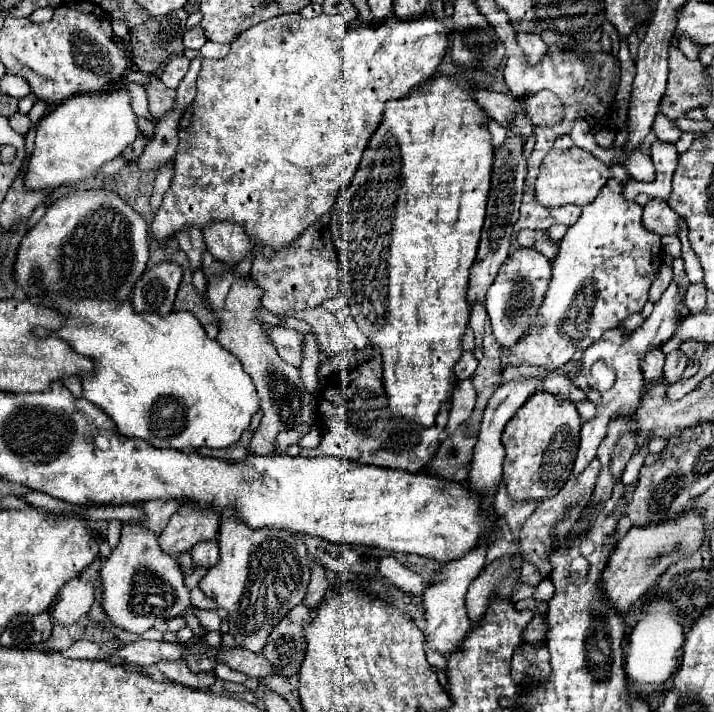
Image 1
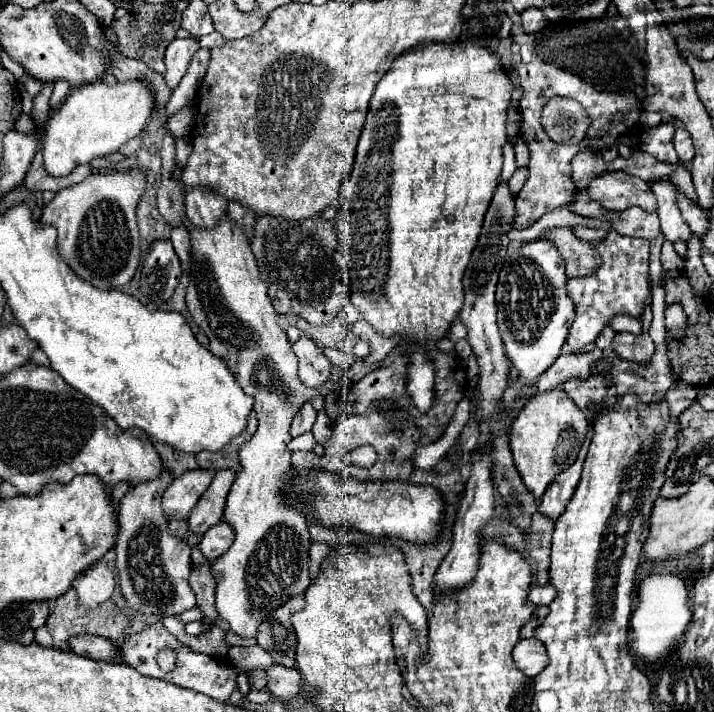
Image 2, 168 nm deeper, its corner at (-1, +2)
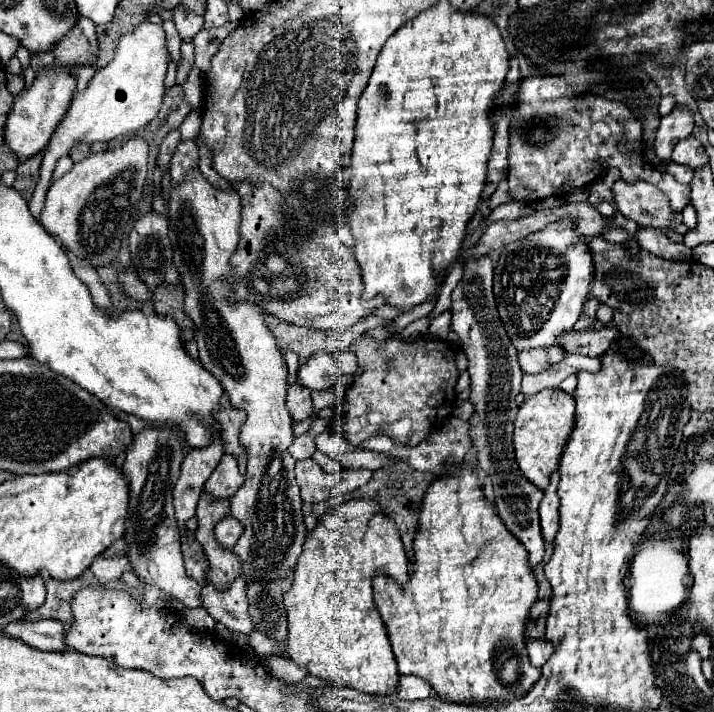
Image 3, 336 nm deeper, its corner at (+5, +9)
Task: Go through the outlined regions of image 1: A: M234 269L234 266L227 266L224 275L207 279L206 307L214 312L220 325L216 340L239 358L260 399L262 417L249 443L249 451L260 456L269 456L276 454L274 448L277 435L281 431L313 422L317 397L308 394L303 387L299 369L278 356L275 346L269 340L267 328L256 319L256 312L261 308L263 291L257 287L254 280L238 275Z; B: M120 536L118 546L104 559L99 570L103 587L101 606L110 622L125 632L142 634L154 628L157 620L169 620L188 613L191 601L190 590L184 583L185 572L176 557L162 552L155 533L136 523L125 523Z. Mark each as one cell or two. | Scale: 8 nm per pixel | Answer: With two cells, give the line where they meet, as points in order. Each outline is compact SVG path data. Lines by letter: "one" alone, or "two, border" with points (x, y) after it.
A: one
B: one

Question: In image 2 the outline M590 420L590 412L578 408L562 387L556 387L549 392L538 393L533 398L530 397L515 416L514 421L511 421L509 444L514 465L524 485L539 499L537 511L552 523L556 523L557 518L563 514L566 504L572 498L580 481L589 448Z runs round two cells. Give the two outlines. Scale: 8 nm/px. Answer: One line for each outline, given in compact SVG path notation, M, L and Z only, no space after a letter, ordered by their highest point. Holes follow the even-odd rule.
M556 387L530 397L511 421L509 444L514 465L524 485L537 499L553 478L577 460L582 445L590 436L590 420L590 412L578 408L562 387Z
M589 438L582 445L577 460L574 461L572 466L569 466L568 469L563 470L556 478L552 479L552 482L547 486L547 490L539 499L537 511L552 523L556 523L557 518L560 518L563 514L566 504L568 504L576 486L578 486L588 448Z

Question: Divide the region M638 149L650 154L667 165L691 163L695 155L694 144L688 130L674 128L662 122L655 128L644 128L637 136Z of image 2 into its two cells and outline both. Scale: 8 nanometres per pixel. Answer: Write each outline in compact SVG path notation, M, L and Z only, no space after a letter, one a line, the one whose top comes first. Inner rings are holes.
M662 122L655 128L644 128L637 136L638 149L650 154L667 165L679 164L676 149L673 146L673 135L676 127Z
M677 128L673 135L673 146L676 149L679 163L691 163L695 155L694 144L688 130Z

